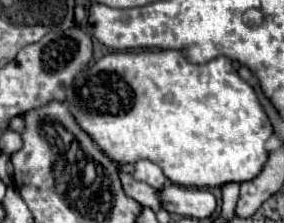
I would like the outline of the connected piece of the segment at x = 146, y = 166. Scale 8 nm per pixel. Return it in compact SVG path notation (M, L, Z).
M138 161L134 165L122 165L120 169L128 175L132 175L134 179L140 179L142 183L148 183L156 189L162 189L166 185L166 177L164 177L162 169L152 161Z

